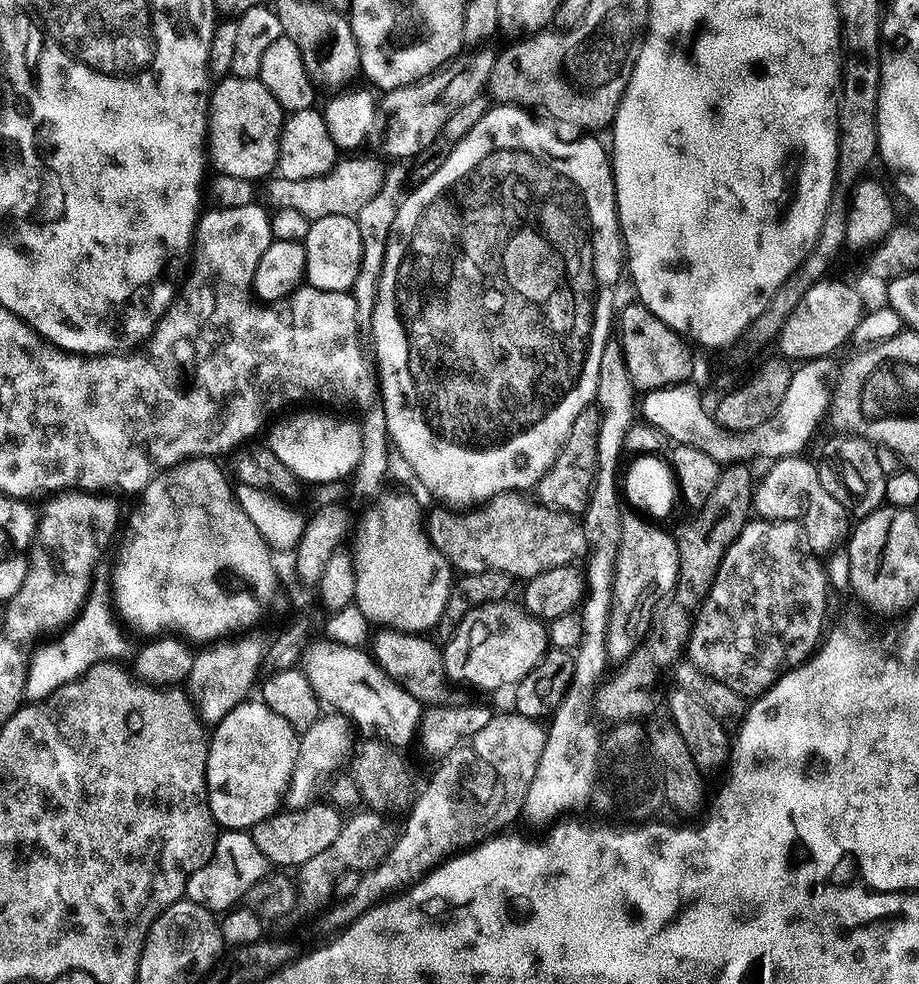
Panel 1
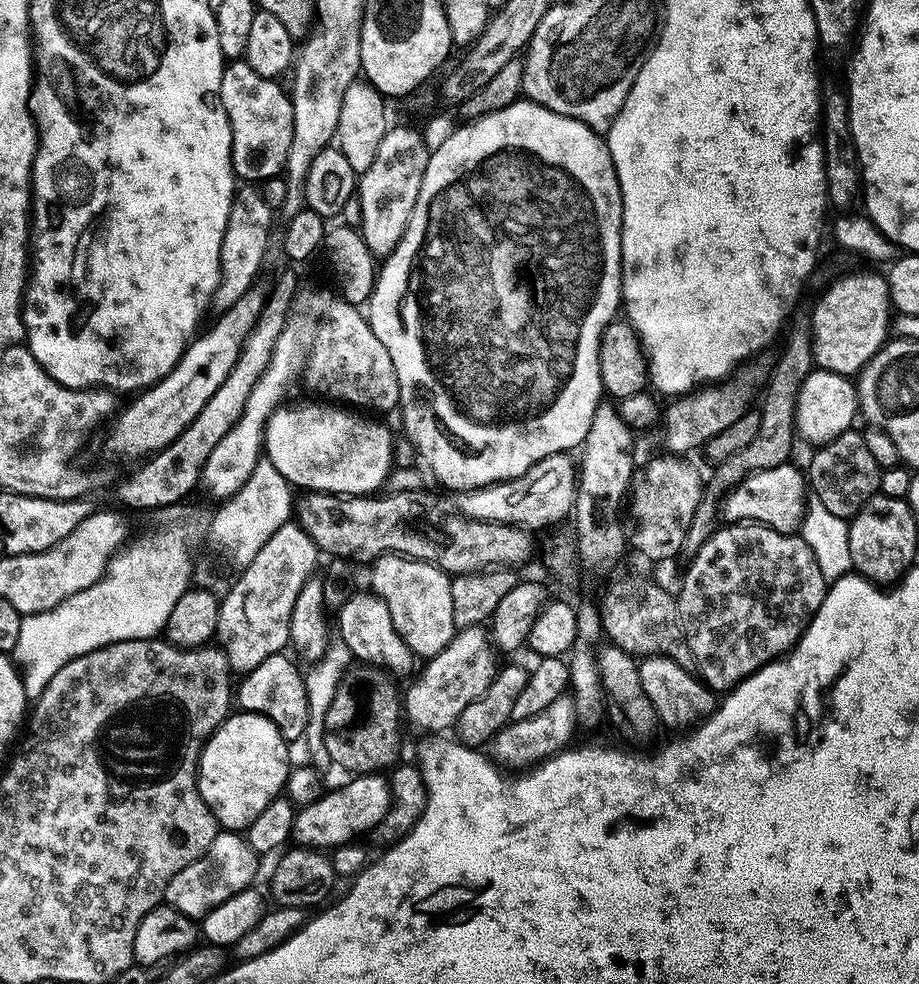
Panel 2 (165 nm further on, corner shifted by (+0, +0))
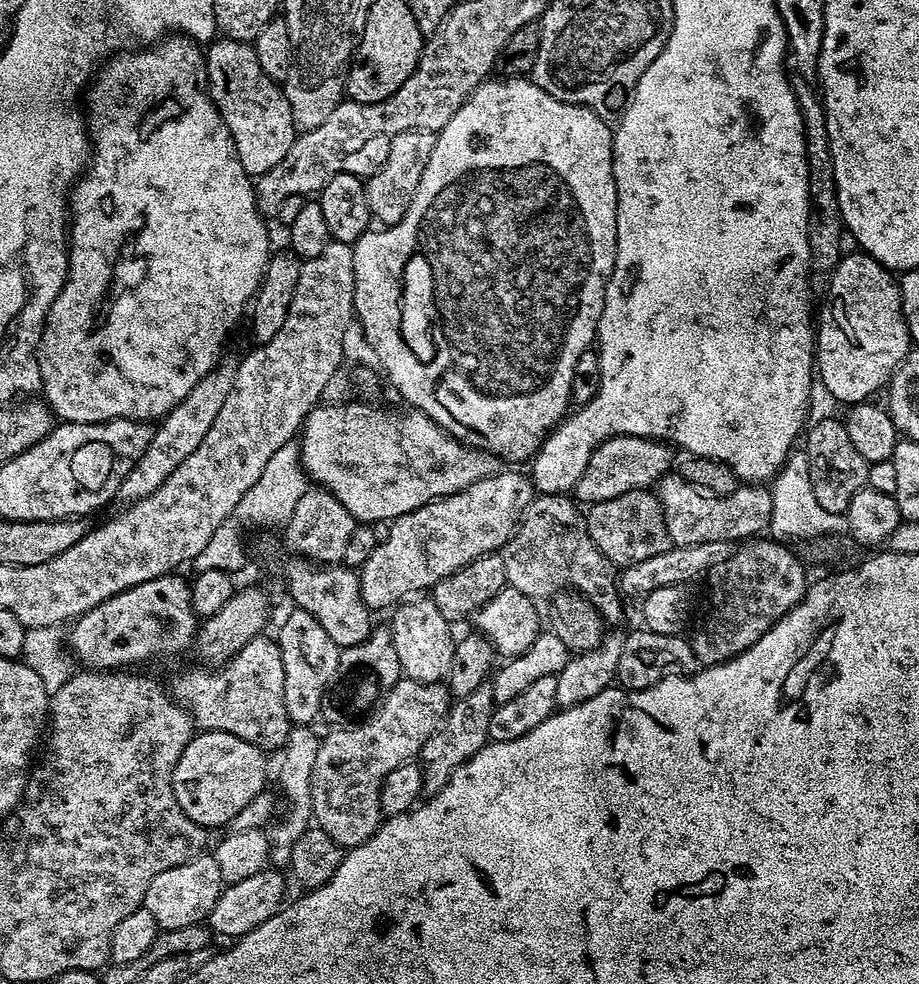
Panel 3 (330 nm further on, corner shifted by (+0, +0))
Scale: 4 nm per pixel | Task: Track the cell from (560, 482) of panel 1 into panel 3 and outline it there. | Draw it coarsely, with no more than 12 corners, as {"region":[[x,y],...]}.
{"region":[[500,470],[387,525],[358,569],[391,609],[499,553],[532,499]]}

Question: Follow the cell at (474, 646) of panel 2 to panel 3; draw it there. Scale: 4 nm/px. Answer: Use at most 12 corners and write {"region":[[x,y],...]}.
{"region":[[401,678],[369,720],[321,739],[315,827],[357,848],[382,823],[390,770],[415,761],[450,707]]}

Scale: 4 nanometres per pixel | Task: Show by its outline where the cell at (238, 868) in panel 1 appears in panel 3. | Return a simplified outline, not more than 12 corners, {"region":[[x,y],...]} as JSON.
{"region":[[215,855],[162,870],[144,908],[160,929],[207,921],[224,888]]}

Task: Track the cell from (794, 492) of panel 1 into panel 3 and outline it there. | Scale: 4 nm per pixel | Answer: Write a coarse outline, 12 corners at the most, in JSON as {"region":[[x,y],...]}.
{"region":[[654,485],[673,545],[744,542],[769,527],[767,487]]}

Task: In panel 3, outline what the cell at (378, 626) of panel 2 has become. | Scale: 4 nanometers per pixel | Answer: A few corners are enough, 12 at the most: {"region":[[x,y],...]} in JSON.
{"region":[[261,546],[293,605],[340,649],[373,635],[360,577]]}

